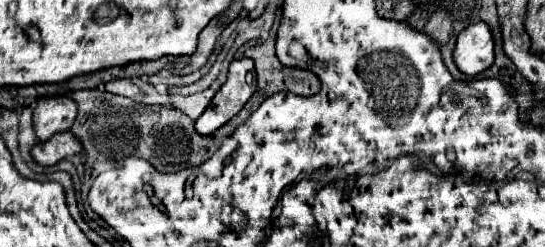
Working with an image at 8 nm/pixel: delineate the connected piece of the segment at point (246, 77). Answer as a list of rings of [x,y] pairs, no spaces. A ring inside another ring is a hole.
[[[241,58],[231,62],[229,78],[219,88],[219,92],[209,102],[207,110],[195,122],[195,130],[199,134],[213,134],[225,122],[229,122],[253,96],[257,90],[255,64],[249,58]]]

